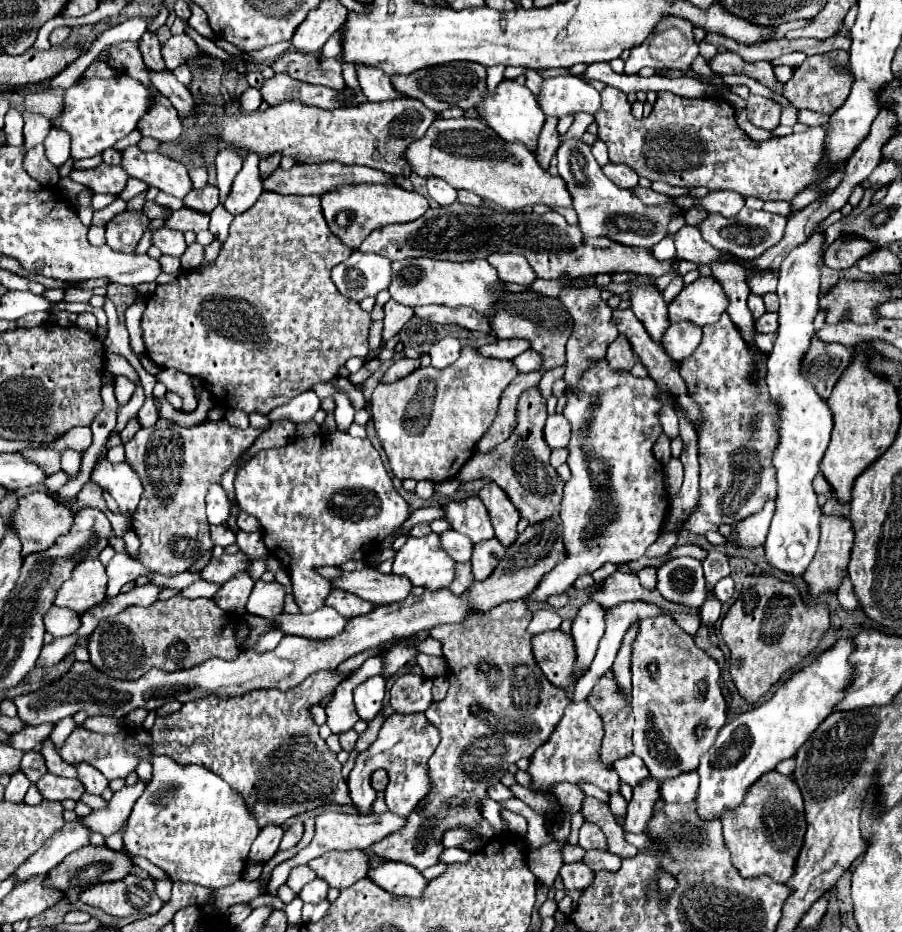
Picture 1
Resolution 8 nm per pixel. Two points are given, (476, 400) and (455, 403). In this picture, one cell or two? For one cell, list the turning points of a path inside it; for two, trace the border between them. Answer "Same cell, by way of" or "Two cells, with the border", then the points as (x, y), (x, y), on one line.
Same cell, by way of (476, 404)

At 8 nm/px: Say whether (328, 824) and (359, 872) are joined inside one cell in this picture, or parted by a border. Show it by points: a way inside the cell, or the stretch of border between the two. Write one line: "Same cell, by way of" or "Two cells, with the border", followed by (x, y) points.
Two cells, with the border (308, 865), (309, 861), (332, 850), (352, 851), (358, 849), (364, 851)

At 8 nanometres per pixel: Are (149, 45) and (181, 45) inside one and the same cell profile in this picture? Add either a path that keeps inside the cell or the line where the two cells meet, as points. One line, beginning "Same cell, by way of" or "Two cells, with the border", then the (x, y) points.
Two cells, with the border (161, 46), (162, 60), (166, 65), (166, 69)

